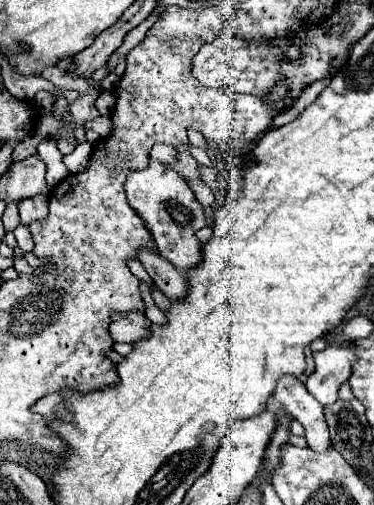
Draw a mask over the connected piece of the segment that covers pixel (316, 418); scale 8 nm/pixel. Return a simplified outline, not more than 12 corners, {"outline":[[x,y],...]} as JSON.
{"outline":[[282,375],[267,401],[306,429],[314,451],[330,447],[324,407],[294,375]]}

